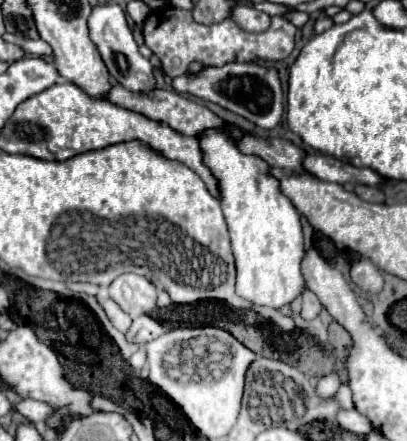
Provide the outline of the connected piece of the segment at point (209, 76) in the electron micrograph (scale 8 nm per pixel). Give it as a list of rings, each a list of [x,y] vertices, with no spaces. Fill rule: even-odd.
[[[230,62],[222,68],[208,66],[196,76],[182,74],[182,76],[174,78],[172,86],[176,92],[190,92],[198,98],[216,102],[216,104],[248,118],[250,122],[254,122],[256,126],[260,126],[264,130],[276,128],[276,124],[280,122],[282,112],[284,112],[284,106],[282,106],[284,96],[282,96],[282,86],[280,86],[280,78],[278,78],[276,68],[264,68],[254,62],[246,62],[246,64]]]

